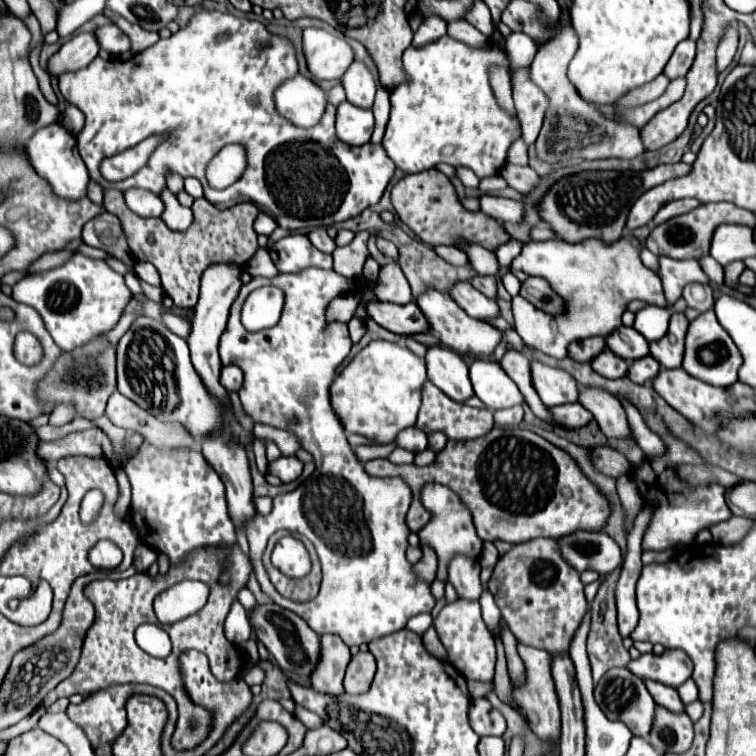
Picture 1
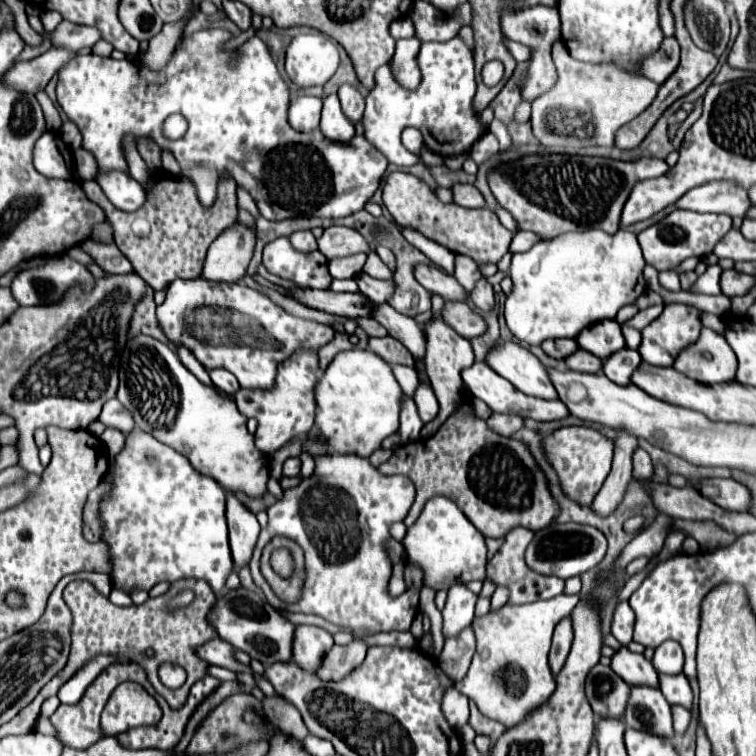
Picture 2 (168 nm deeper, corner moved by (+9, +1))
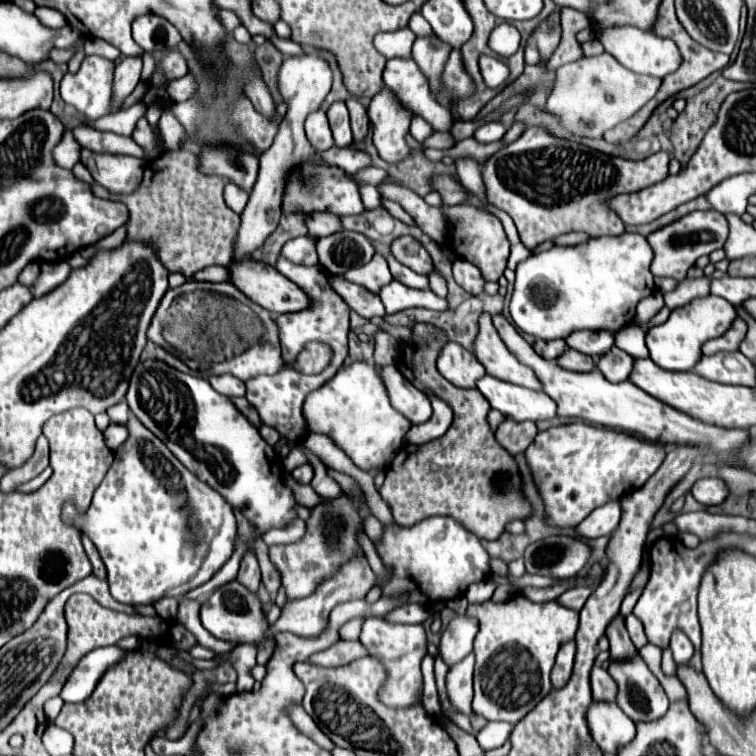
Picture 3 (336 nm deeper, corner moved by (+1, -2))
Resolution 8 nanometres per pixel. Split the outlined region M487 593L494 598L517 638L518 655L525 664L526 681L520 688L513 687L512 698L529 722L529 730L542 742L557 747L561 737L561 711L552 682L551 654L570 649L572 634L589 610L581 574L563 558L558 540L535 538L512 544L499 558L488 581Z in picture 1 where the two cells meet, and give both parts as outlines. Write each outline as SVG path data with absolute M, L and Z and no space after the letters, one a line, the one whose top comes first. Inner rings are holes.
M546 537L512 544L509 551L497 561L491 579L488 581L487 593L494 598L504 621L507 622L518 643L548 651L549 654L552 654L553 651L568 651L570 649L572 634L579 628L584 613L589 610L579 570L570 565L566 558L563 558L558 540Z
M518 643L518 652L525 664L526 681L520 688L513 687L512 698L529 722L529 730L542 742L557 747L561 737L561 711L555 685L552 682L551 654L523 643Z

